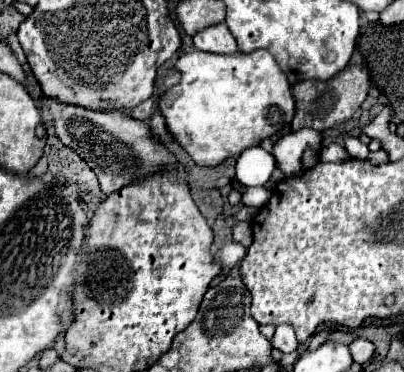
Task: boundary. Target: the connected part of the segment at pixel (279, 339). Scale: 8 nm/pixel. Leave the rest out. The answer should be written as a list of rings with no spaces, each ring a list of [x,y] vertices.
[[[279,325],[273,339],[271,339],[271,347],[282,353],[293,353],[297,349],[297,339],[295,339],[295,331],[291,329],[291,325]]]

